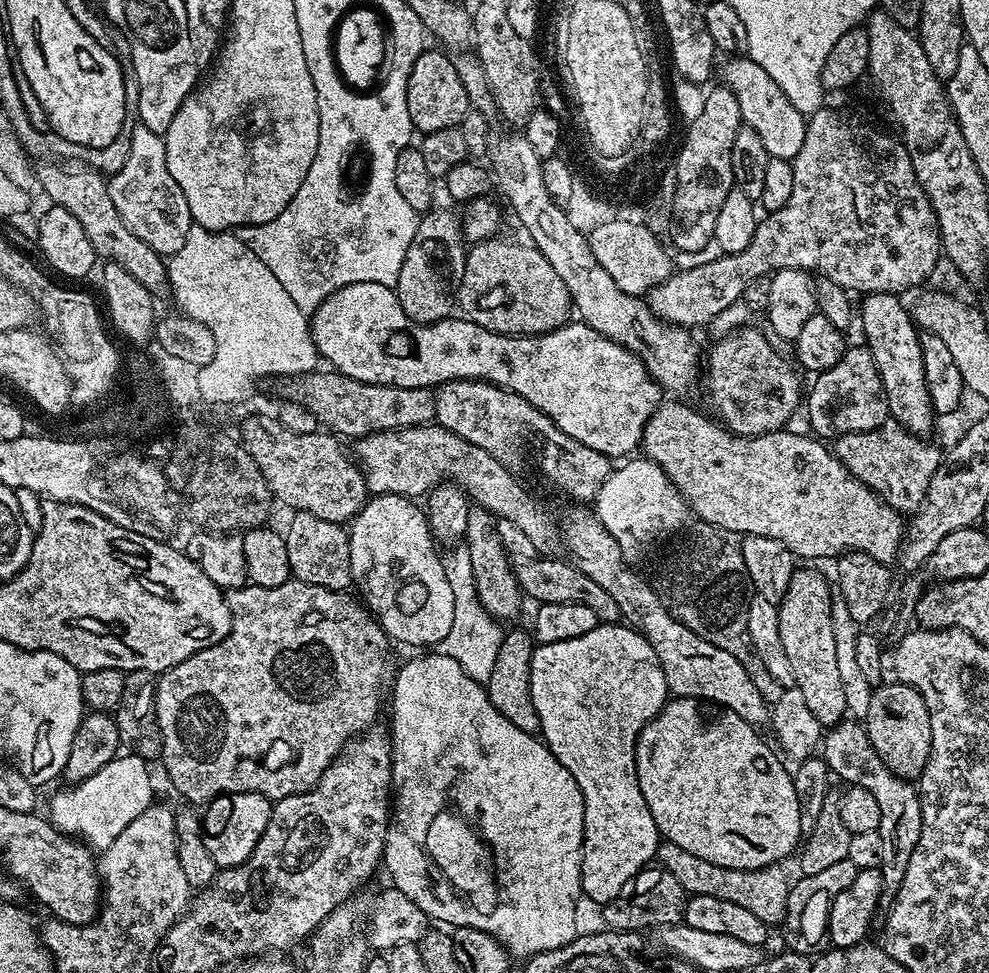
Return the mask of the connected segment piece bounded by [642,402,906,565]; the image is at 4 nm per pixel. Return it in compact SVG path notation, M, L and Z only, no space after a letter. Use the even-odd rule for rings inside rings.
M668 402L660 403L656 407L656 413L650 418L650 422L646 422L642 452L647 459L653 460L667 474L670 482L674 482L674 486L683 494L689 509L695 515L697 512L700 515L699 519L703 523L713 524L722 530L730 530L741 537L765 536L766 538L774 538L789 548L793 556L804 562L824 560L827 556L839 558L845 552L865 552L866 554L870 554L870 558L874 558L878 562L887 565L891 565L899 557L906 535L905 517L901 513L894 511L882 497L871 492L865 484L858 482L858 478L854 478L854 474L850 474L850 470L846 470L846 466L842 466L842 462L836 457L833 449L829 445L828 448L824 445L827 443L821 442L815 435L807 434L808 436L803 436L800 432L788 432L789 430L771 432L770 434L762 434L761 436L738 436L736 433L728 431L723 423L717 422L715 419L712 419L713 421L707 420L702 413L695 412L690 405L684 404L688 402L672 403L676 404L668 404Z

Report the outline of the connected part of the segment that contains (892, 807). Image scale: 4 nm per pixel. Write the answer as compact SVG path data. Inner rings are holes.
M845 718L823 733L822 756L827 760L829 773L833 777L844 776L845 785L870 790L870 794L874 794L874 799L878 801L882 818L876 833L882 838L882 862L879 869L884 883L880 903L891 905L902 886L902 878L906 878L910 854L914 854L914 846L918 846L918 838L922 834L922 806L917 785L894 774L890 766L878 758L878 750L874 750L863 723L855 718Z

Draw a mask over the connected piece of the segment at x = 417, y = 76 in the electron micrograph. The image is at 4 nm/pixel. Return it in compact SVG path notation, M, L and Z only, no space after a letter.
M426 50L418 57L410 70L406 86L406 106L410 110L410 122L420 134L458 128L462 118L466 118L470 110L466 86L462 86L462 78L458 78L455 59L447 51L439 51Z

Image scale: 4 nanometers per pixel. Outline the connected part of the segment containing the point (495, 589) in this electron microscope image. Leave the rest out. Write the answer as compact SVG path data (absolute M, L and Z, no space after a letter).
M469 507L463 543L470 554L470 566L474 566L474 586L478 590L478 598L482 606L495 620L507 622L511 616L519 614L522 593L516 581L513 561L503 546L496 523L496 516L486 509Z

